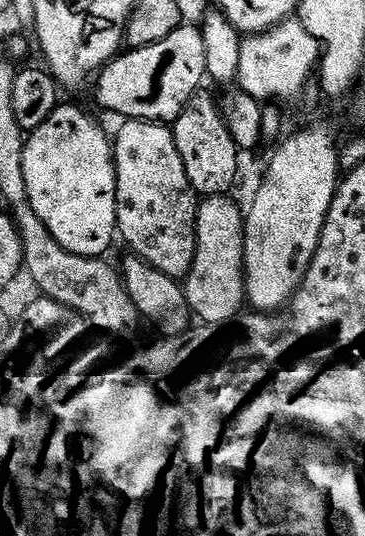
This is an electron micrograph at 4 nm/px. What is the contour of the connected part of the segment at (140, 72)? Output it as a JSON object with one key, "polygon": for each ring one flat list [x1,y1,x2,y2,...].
{"polygon":[[183,22,168,38,160,38,152,46,119,51,114,59,107,60,93,81,94,96,108,111,119,112,119,117,172,122,190,95,199,91,201,84,198,83,206,75,200,27]]}

